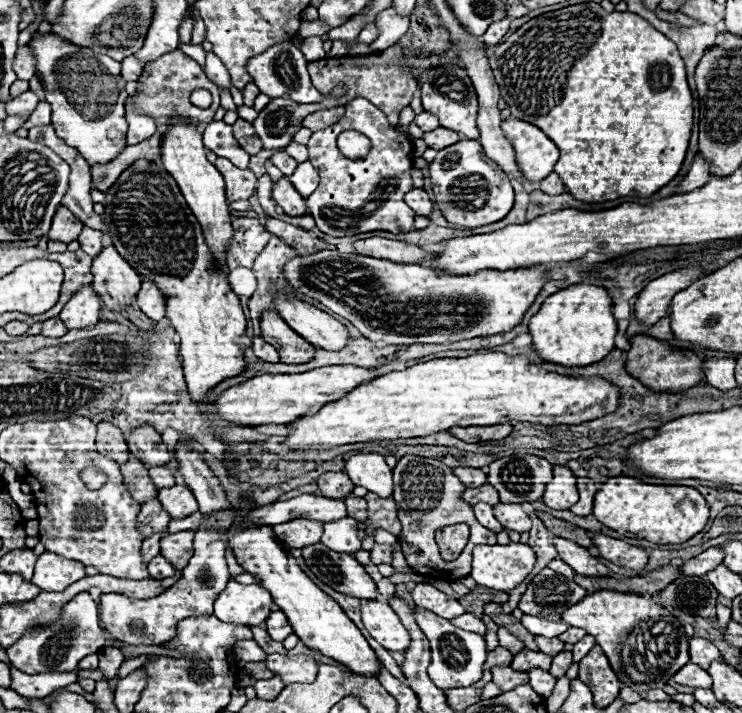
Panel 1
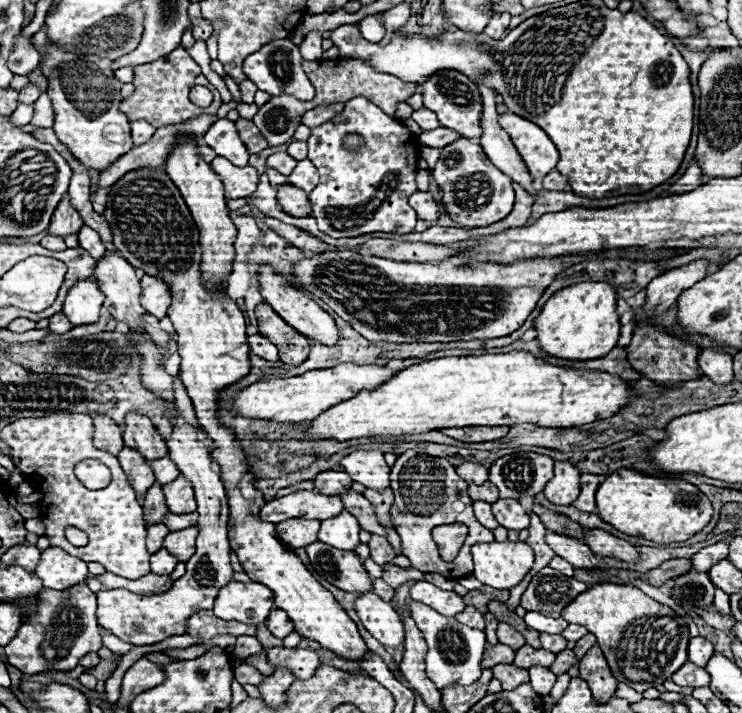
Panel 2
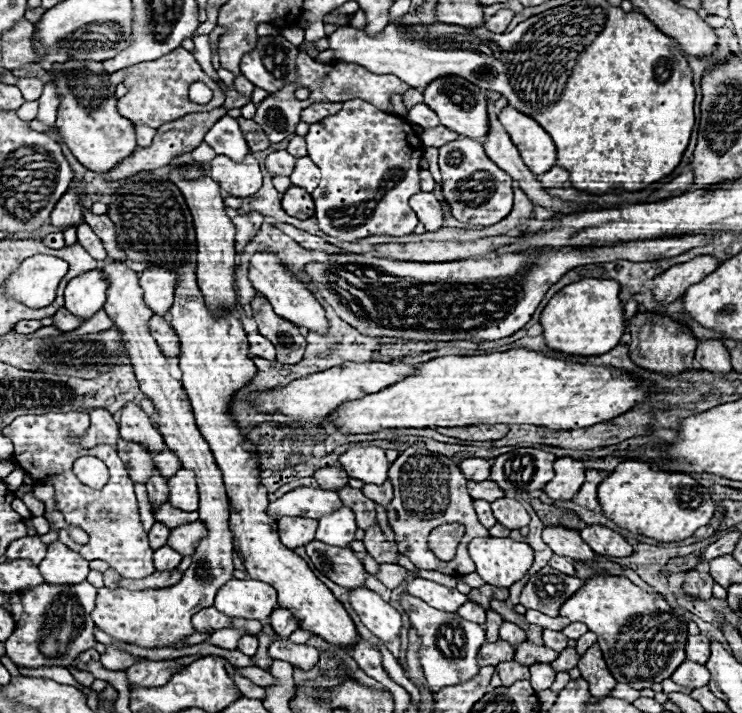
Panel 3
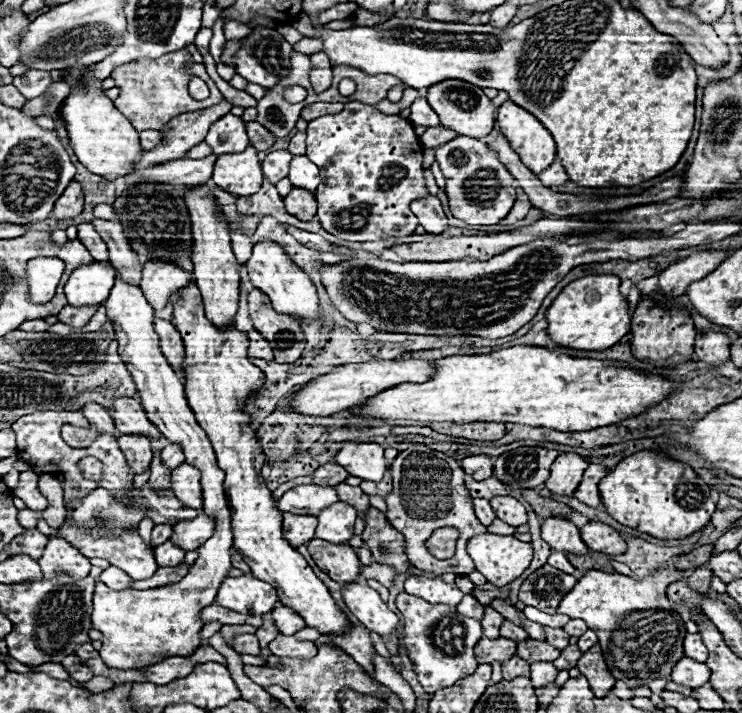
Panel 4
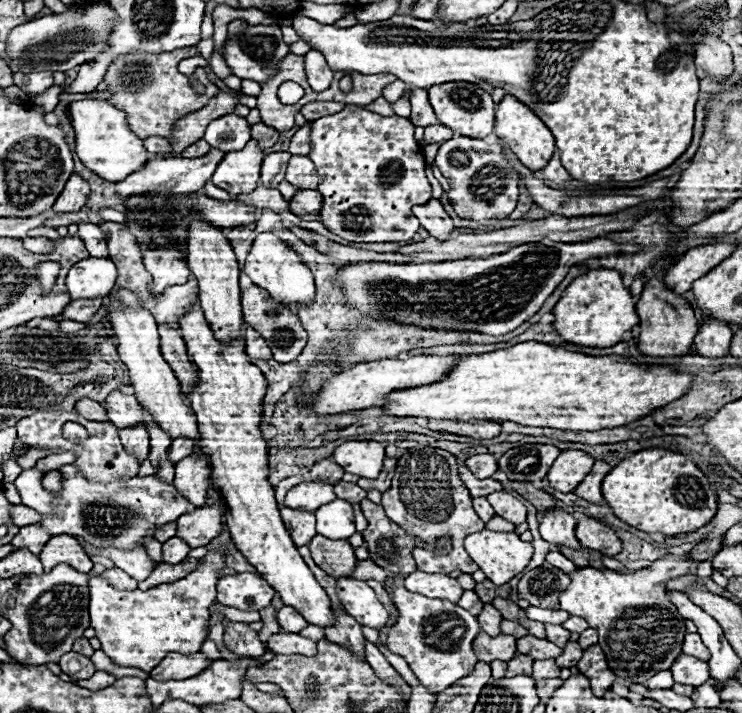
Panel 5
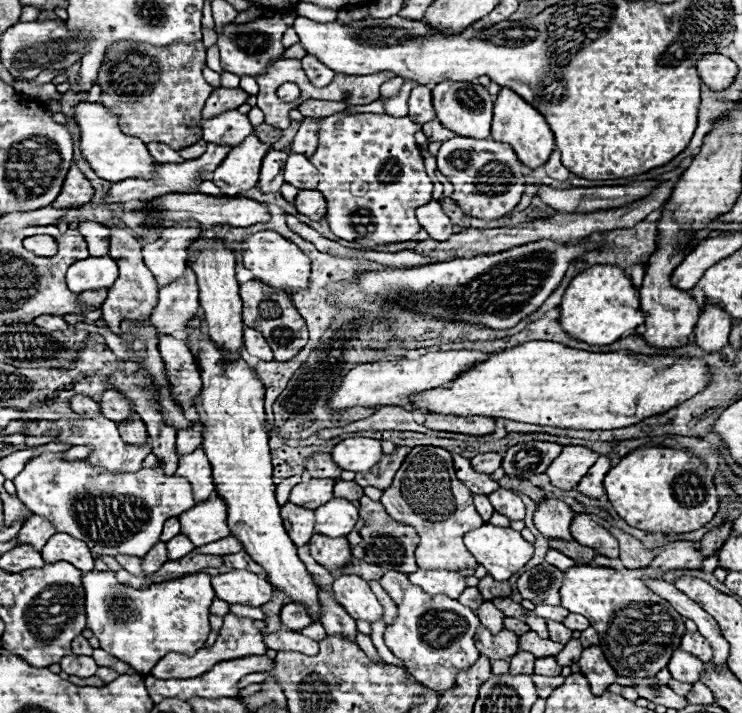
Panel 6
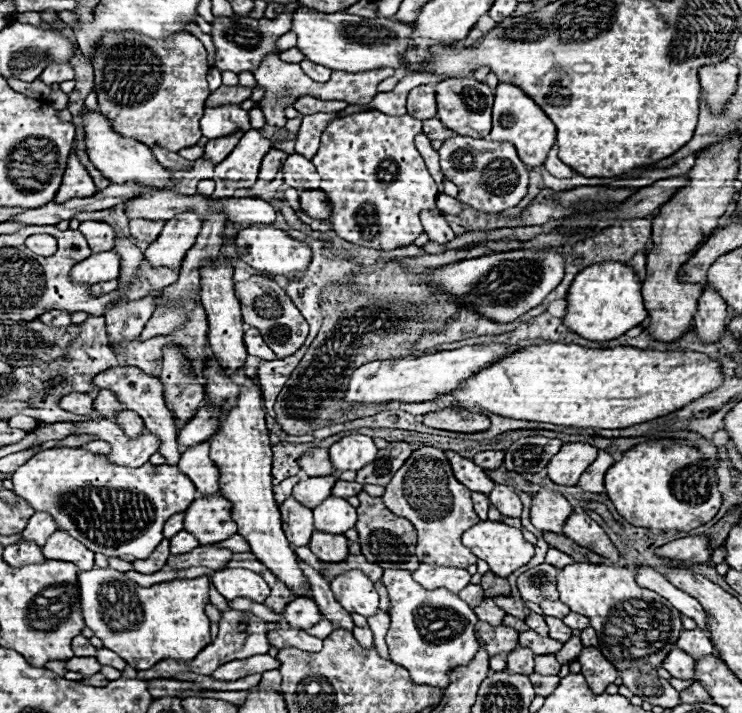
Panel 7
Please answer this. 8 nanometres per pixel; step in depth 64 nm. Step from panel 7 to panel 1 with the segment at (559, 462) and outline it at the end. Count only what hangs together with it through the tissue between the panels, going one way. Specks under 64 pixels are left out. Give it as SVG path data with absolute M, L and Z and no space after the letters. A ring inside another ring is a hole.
M554 466L554 480L546 486L544 504L554 510L570 510L578 502L576 476L566 466Z

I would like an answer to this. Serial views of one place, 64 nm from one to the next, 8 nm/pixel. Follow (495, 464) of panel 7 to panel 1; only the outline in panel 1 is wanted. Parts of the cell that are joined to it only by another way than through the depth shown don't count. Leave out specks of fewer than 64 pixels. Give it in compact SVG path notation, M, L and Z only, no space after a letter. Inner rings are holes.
M456 468L454 474L468 488L478 488L478 486L486 484L486 472L480 470L480 468Z

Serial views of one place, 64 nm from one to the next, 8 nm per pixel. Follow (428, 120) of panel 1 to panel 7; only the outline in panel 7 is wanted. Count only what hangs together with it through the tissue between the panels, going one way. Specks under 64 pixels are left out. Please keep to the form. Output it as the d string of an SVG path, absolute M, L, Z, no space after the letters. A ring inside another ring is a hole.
M422 84L410 90L406 110L412 118L424 120L436 116L436 100L434 100L434 84Z

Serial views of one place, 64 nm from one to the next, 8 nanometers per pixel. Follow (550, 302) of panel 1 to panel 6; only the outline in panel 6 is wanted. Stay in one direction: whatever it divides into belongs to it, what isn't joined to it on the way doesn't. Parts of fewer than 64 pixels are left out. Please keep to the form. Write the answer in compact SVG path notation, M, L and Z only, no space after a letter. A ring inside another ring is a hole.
M592 266L578 274L566 288L558 308L558 322L562 330L568 336L592 346L608 346L616 342L624 332L636 330L636 326L644 322L638 292L632 288L626 272L616 266Z

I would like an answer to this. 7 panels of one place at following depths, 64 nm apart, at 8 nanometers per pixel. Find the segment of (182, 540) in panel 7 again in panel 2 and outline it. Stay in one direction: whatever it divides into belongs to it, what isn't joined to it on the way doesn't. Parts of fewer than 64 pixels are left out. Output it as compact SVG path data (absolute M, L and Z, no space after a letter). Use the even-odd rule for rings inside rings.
M158 550L156 554L150 556L150 568L152 574L172 574L174 566L176 566L176 558L170 556L166 550Z

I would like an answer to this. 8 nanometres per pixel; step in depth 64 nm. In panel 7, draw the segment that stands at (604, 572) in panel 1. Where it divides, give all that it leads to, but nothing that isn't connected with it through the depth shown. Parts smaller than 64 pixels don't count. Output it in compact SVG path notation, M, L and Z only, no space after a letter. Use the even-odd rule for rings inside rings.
M540 488L538 494L534 494L534 504L532 504L530 516L532 516L532 524L538 530L564 534L562 528L570 514L572 514L572 506L558 492Z

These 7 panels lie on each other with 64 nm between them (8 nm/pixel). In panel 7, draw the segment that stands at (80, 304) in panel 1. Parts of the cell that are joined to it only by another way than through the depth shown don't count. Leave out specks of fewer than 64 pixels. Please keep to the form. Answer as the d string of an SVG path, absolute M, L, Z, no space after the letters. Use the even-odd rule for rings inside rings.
M114 250L108 252L100 252L100 254L92 254L90 258L78 262L72 270L70 270L70 280L74 284L98 284L98 282L108 282L108 280L116 280L120 272L120 258L116 256Z

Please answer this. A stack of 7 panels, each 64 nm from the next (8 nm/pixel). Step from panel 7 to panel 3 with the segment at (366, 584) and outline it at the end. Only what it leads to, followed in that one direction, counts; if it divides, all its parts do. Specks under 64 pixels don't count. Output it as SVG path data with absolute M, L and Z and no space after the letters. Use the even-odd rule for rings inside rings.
M368 588L350 590L350 604L360 616L362 624L382 642L390 642L400 636L400 612L384 602L376 592Z

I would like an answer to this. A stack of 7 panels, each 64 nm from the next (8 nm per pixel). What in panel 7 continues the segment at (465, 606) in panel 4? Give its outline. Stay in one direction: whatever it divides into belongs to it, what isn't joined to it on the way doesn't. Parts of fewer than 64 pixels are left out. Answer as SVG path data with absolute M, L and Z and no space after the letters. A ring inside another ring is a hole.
M478 584L466 586L458 596L464 598L464 602L468 602L468 606L472 606L472 608L476 608L484 600L484 592L482 592L482 588Z

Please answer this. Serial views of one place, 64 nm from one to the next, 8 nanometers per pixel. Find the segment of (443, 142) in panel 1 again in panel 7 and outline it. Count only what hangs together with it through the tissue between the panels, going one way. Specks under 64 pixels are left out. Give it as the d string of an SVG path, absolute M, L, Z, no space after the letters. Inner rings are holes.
M438 118L424 120L424 130L422 130L430 140L448 140L454 136L452 130L448 130Z

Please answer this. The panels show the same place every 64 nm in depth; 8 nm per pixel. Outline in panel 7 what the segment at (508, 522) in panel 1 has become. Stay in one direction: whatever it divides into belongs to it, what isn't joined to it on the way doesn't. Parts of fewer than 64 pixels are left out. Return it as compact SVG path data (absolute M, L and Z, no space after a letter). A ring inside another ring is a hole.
M496 484L494 490L492 490L488 496L490 496L490 502L492 502L504 516L520 518L520 514L522 514L522 502L520 502L520 498L518 498L518 494L516 494L514 490L510 490L508 486Z

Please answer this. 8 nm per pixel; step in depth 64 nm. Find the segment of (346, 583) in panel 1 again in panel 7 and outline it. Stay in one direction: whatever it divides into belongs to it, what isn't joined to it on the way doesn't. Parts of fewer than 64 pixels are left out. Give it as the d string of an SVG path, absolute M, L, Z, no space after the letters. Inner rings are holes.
M318 530L312 534L310 550L316 554L320 562L342 562L348 558L348 540L346 536L336 534L320 534Z

